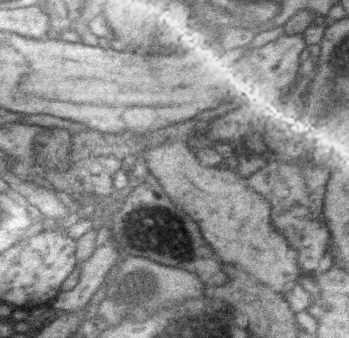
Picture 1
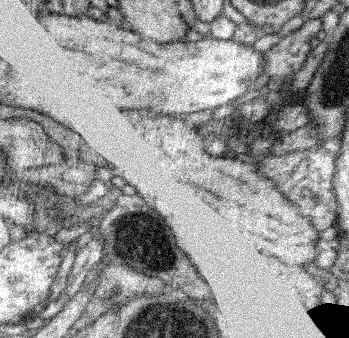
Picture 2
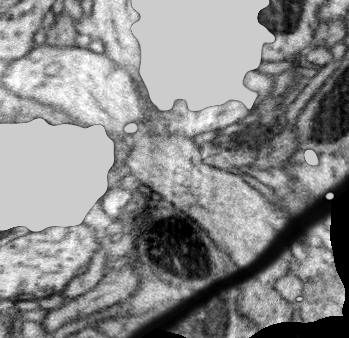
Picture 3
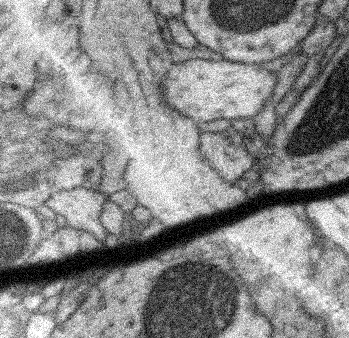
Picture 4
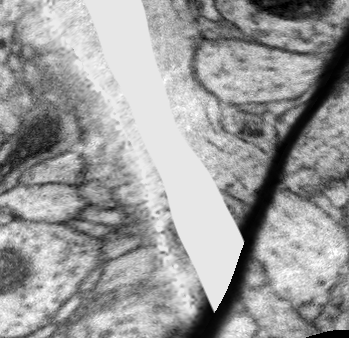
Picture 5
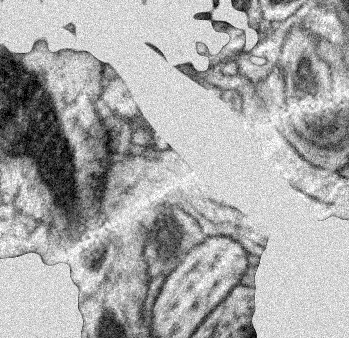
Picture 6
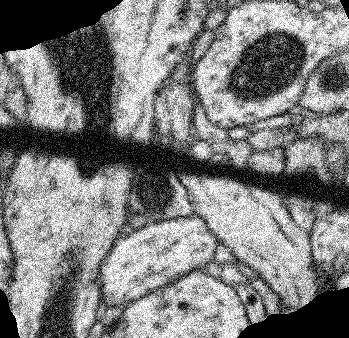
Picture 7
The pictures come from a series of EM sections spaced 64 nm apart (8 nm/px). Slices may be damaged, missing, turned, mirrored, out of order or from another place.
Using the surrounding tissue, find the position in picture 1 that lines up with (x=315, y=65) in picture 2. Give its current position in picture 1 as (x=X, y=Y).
(x=301, y=77)

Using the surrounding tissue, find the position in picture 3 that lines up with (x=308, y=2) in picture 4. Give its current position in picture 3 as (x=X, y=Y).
(x=311, y=20)

